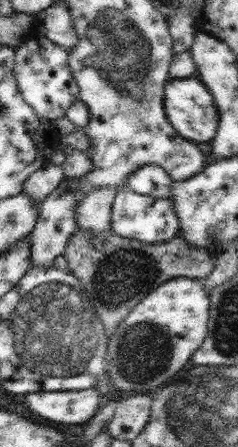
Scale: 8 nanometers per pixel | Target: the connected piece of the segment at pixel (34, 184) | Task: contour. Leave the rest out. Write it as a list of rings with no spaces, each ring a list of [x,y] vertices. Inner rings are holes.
[[[46,164],[34,173],[29,175],[29,178],[23,183],[24,195],[32,198],[34,205],[40,207],[42,201],[54,191],[65,179],[63,166]]]

